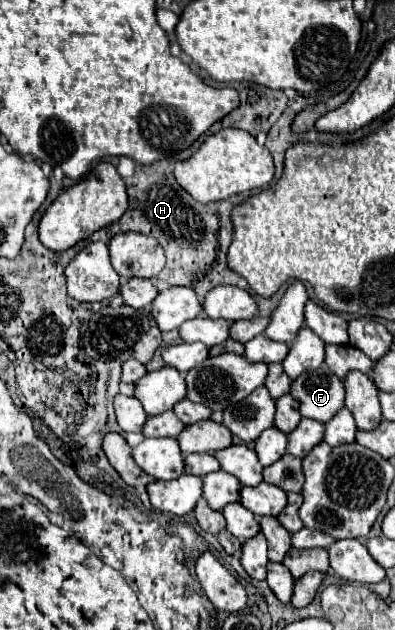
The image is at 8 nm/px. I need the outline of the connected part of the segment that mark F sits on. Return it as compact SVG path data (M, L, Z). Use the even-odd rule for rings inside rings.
M326 366L318 370L306 370L292 382L290 396L298 402L300 414L318 422L330 422L338 410L344 408L344 384L336 374L330 374Z

